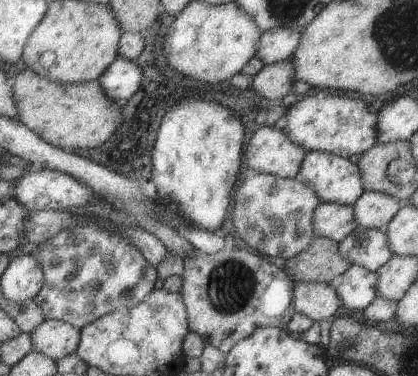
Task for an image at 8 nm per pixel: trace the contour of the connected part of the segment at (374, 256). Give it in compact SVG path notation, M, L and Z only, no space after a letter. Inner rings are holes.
M357 226L343 241L339 242L340 254L346 257L351 265L361 266L370 272L376 272L382 265L385 265L391 257L393 252L390 250L388 244L388 237L386 232L376 229L365 229Z

